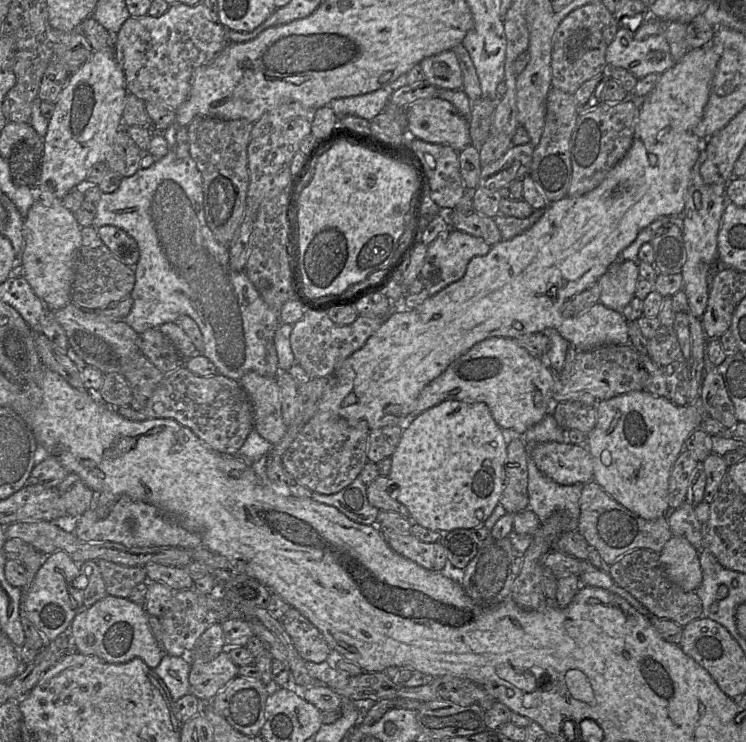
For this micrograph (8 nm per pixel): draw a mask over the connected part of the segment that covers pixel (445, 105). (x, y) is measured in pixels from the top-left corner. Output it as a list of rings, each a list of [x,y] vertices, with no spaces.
[[[434,97],[417,101],[405,108],[410,136],[428,143],[449,146],[457,152],[471,145],[469,122],[449,101]]]

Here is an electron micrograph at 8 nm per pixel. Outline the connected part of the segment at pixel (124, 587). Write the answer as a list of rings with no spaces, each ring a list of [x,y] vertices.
[[[102,559],[95,561],[105,582],[108,595],[128,598],[135,586],[147,581],[143,567],[126,567]]]

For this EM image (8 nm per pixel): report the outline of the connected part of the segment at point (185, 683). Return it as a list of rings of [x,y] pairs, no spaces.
[[[164,654],[154,673],[169,690],[174,702],[190,693],[189,673],[191,663],[187,657]]]

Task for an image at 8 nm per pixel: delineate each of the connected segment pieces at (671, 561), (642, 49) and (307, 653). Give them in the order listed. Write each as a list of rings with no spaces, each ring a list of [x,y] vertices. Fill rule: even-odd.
[[[672,536],[659,553],[666,576],[686,592],[695,591],[702,583],[699,554],[699,550],[679,536]]]
[[[651,16],[636,31],[619,28],[613,41],[606,49],[605,57],[608,69],[626,69],[636,79],[642,79],[652,73],[662,74],[675,64],[665,37],[663,22]]]
[[[291,607],[279,621],[303,660],[322,663],[328,659],[332,649],[324,636],[297,609]]]

